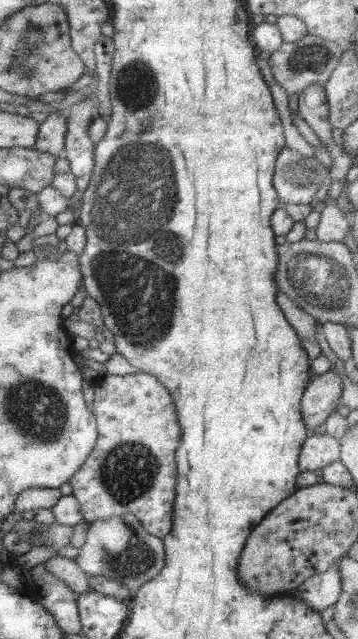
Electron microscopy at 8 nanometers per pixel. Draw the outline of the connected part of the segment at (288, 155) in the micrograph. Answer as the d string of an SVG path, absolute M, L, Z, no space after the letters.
M284 147L276 159L273 187L280 201L310 204L329 172L315 156L305 157Z

